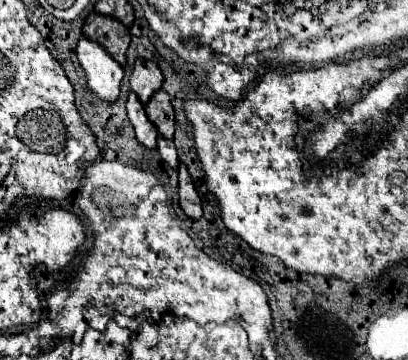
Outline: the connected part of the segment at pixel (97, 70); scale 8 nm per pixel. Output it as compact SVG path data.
M80 38L76 48L78 60L86 72L86 80L90 90L104 102L114 104L120 96L120 82L122 82L122 68L102 46L88 38Z

